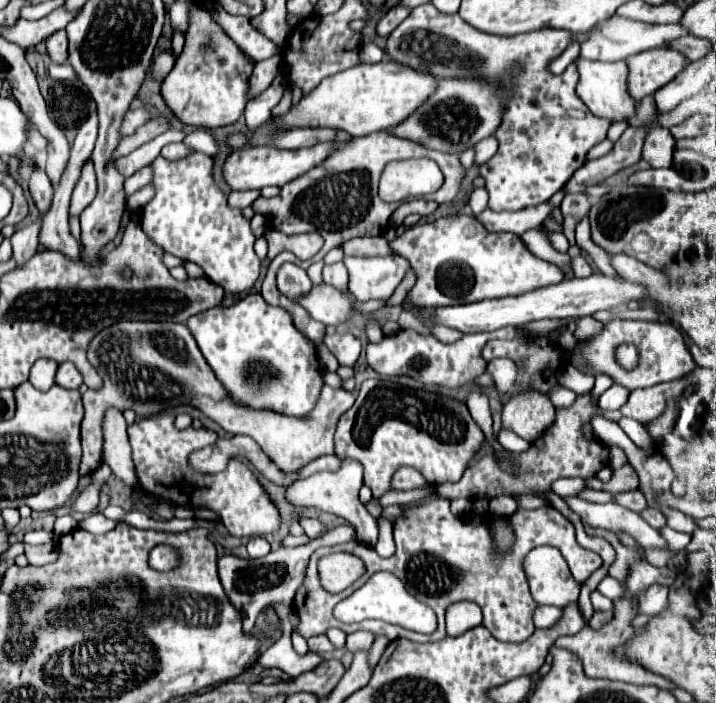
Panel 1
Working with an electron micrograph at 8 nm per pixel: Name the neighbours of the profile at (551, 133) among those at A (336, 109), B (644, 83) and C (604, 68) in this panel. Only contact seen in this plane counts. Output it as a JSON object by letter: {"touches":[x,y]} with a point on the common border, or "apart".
{"A":{"touches":[413,68]},"B":"apart","C":{"touches":[584,103]}}

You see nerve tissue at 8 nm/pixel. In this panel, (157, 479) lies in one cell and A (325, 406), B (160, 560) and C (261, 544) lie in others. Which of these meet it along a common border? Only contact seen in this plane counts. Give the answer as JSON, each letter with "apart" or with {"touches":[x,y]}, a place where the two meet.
{"A":{"touches":[154,414]},"B":"apart","C":{"touches":[255,535]}}

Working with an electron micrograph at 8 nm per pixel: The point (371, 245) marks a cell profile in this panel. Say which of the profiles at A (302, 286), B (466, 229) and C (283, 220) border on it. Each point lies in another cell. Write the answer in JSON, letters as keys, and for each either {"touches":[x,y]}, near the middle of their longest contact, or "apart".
{"A":"apart","B":{"touches":[391,248]},"C":{"touches":[362,236]}}

